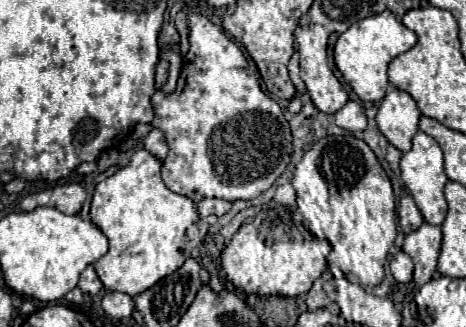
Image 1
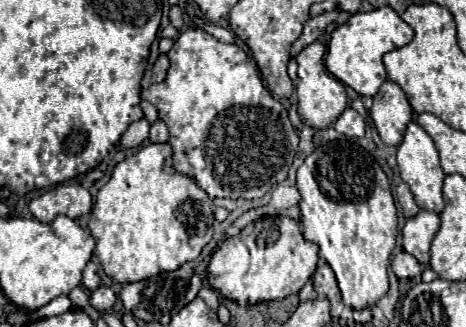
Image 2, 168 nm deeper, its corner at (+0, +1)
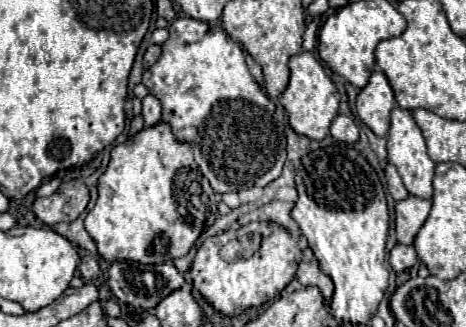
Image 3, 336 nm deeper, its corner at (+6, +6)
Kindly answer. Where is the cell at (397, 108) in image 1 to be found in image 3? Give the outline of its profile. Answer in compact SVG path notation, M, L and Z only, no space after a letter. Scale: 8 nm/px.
M376 70L370 76L366 88L360 90L356 100L356 112L360 120L380 138L388 136L390 130L390 110L396 106L394 92L386 80L386 76Z

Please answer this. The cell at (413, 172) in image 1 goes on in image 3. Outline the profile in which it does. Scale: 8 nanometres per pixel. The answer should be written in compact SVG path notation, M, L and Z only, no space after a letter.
M394 108L392 110L392 124L390 124L390 132L388 132L388 152L390 152L390 158L388 162L392 162L406 186L406 190L412 194L412 196L418 196L418 198L424 198L424 200L430 200L434 190L432 190L432 180L434 180L434 162L428 158L428 152L426 152L426 142L424 142L424 136L422 136L422 130L418 128L418 124L414 122L412 118L412 112L410 110L402 110L402 108Z

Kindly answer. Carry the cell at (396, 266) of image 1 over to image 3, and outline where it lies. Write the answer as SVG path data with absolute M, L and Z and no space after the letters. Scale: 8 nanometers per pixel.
M396 244L390 254L388 254L388 262L392 266L394 272L402 272L402 270L408 270L412 268L416 262L418 262L418 254L414 250L414 246L402 246L402 244Z

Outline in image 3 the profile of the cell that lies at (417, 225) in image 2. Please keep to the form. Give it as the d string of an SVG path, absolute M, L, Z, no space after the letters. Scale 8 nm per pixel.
M408 196L406 200L396 204L396 238L400 244L410 246L422 224L430 214L432 202L422 200L418 196Z

